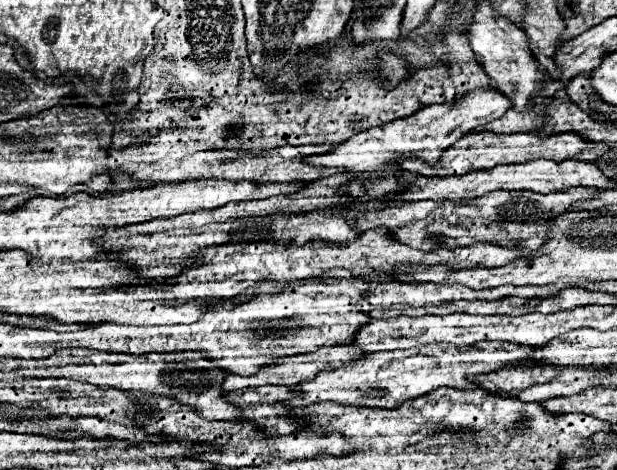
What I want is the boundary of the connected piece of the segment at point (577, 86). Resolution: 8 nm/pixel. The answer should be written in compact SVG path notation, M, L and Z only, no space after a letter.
M580 74L574 80L570 80L568 86L566 86L566 92L568 92L572 102L576 102L582 110L588 110L592 114L592 110L588 106L588 96L592 94L592 86L590 86L590 76L588 74Z

